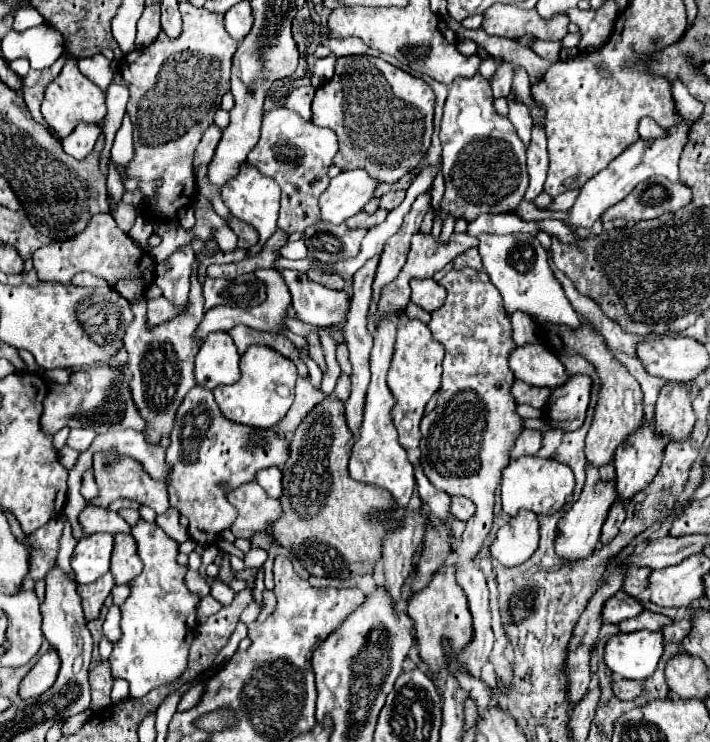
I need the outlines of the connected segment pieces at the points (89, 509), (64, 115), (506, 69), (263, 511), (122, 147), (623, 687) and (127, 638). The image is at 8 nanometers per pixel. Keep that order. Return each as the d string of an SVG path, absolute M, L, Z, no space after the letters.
M86 505L78 515L78 523L82 525L84 535L130 533L130 525L118 513L104 507L96 507L96 505Z
M74 59L66 61L62 73L44 91L44 101L42 101L42 117L44 117L44 121L52 127L52 131L60 139L64 139L66 135L70 135L70 131L76 127L78 121L100 123L100 119L104 119L104 115L106 115L106 97L100 91L100 87L94 85L90 79L86 79L80 73Z
M506 61L497 66L494 77L490 79L494 99L508 97L508 89L510 89L510 85L512 85L514 71L516 71L516 67L514 67L512 63L506 63Z
M250 481L236 489L226 487L226 499L236 507L238 517L232 523L232 533L242 539L250 539L254 531L264 531L282 515L282 507L276 499L268 497L258 483Z
M126 113L122 119L120 129L116 131L114 137L114 145L112 145L112 157L116 161L116 165L122 165L126 161L130 161L134 157L134 145L132 145L132 123L130 123L130 115Z
M616 679L612 687L614 687L614 695L622 701L634 699L642 691L642 683L634 683L634 681L626 681L626 679Z
M140 519L132 527L138 555L144 563L142 573L132 581L130 597L120 605L122 639L114 643L110 655L112 673L130 683L130 699L140 699L162 683L170 683L186 669L188 649L196 635L198 597L184 585L186 567L176 563L178 543L170 539L158 525Z

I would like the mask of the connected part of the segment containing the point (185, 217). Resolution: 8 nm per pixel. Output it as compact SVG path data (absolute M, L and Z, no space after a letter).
M190 205L188 207L184 207L184 209L185 210L181 209L178 212L178 221L185 229L191 229L196 223L194 210L192 210L194 208Z

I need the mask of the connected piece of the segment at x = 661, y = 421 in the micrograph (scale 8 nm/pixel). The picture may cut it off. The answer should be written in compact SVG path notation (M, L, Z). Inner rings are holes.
M666 383L656 401L656 431L668 439L686 439L694 427L690 387L684 383Z

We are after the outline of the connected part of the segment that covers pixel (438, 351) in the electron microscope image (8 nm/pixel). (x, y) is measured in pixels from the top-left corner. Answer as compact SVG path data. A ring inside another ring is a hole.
M406 319L398 327L394 355L392 355L392 363L390 363L390 371L388 371L388 387L396 401L390 415L394 419L394 427L398 429L398 435L400 435L400 445L404 449L418 447L418 443L420 443L418 425L420 425L426 403L440 387L442 359L444 359L444 347L440 341L436 341L432 337L426 323L422 323L420 319Z

